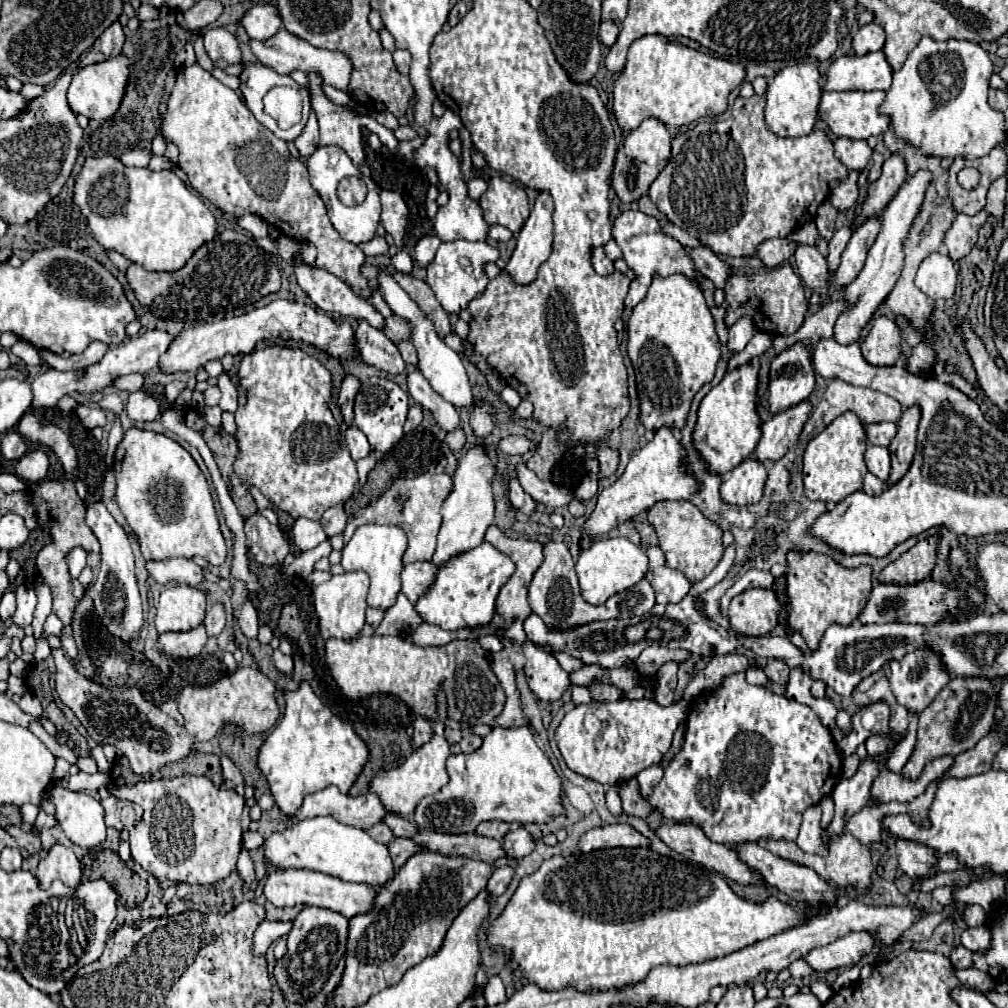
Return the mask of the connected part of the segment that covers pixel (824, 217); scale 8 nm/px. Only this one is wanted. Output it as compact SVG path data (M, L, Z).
M826 200L818 208L818 216L816 216L816 228L822 238L830 240L830 236L834 234L834 220L836 220L836 208Z

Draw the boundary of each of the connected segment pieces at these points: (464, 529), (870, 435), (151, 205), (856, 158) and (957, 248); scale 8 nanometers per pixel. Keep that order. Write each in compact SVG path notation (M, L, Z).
M472 446L458 462L454 474L454 490L442 504L442 526L438 532L438 546L432 556L432 564L440 568L450 560L450 556L458 556L458 552L468 552L476 548L484 540L486 528L494 522L494 496L492 496L492 476L494 464L486 456L480 446Z
M878 422L878 424L868 424L866 428L866 438L870 444L878 446L888 446L890 440L896 436L896 424L894 422Z
M114 156L86 158L76 178L74 202L84 216L94 208L94 240L98 244L120 252L146 270L176 272L202 244L216 236L216 218L174 172L126 168Z
M836 138L834 154L842 164L848 166L848 170L864 170L872 156L872 148L868 146L866 140Z
M982 210L974 216L966 216L966 214L958 214L952 228L946 232L944 244L948 248L948 256L958 262L960 258L964 258L976 244L978 238L978 228L988 220L988 212Z

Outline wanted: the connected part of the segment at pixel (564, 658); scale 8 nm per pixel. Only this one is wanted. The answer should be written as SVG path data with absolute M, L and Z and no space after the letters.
M556 652L554 656L556 656L556 660L560 662L560 666L562 666L566 672L572 672L572 670L576 670L576 668L582 668L582 666L584 666L580 660L576 660L576 658L572 658L572 656L564 654L564 652Z

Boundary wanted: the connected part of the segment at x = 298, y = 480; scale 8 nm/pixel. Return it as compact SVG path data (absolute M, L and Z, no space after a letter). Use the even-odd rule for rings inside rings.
M268 346L242 358L238 378L248 392L246 404L234 412L238 440L234 472L242 484L254 484L294 520L320 520L328 508L346 502L354 494L358 474L340 426L328 408L330 372L302 350Z

